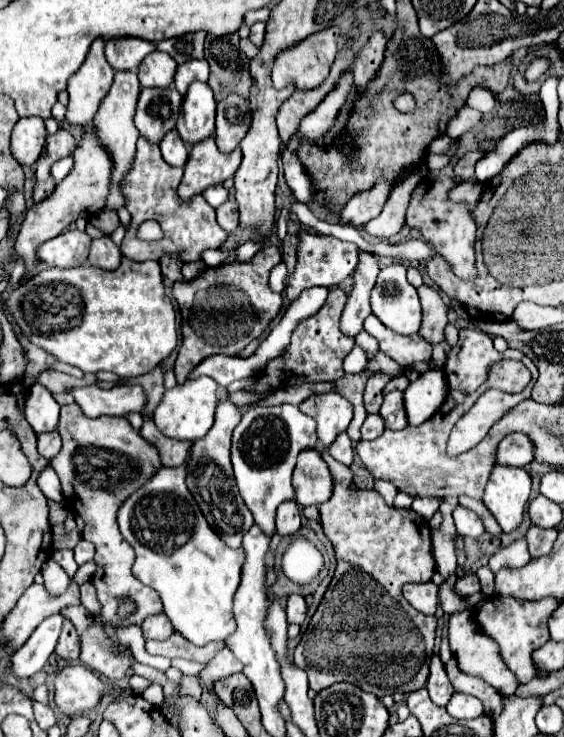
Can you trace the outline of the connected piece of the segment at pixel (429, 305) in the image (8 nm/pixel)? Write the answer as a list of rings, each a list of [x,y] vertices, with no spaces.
[[[422,285],[418,287],[418,295],[420,295],[420,303],[422,303],[422,311],[424,311],[424,317],[422,317],[422,327],[420,327],[420,335],[436,345],[444,339],[444,327],[448,323],[448,307],[446,303],[442,301],[440,293],[428,285]]]

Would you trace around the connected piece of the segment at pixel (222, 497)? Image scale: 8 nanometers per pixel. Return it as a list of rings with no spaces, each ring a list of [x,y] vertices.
[[[226,389],[220,391],[220,401],[216,409],[216,421],[212,425],[212,431],[200,441],[196,441],[186,457],[186,485],[194,499],[198,501],[198,507],[202,509],[206,521],[210,527],[218,533],[218,537],[228,547],[240,547],[242,537],[246,529],[254,523],[252,513],[248,511],[246,503],[240,499],[240,491],[236,487],[234,475],[232,475],[232,463],[230,463],[230,441],[232,441],[232,429],[240,423],[240,407],[230,401],[230,395]]]

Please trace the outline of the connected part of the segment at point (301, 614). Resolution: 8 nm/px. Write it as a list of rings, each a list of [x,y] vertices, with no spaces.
[[[290,595],[290,597],[288,597],[286,615],[288,615],[288,623],[298,623],[298,625],[302,625],[302,621],[304,621],[304,617],[306,617],[306,601],[304,601],[302,595]]]

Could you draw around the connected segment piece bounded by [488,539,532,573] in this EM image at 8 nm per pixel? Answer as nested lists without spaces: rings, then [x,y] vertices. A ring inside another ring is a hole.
[[[518,539],[512,545],[508,545],[506,549],[498,551],[496,555],[490,557],[488,567],[492,569],[492,573],[500,571],[500,569],[516,569],[516,567],[524,567],[530,561],[530,551],[526,547],[526,539]]]

